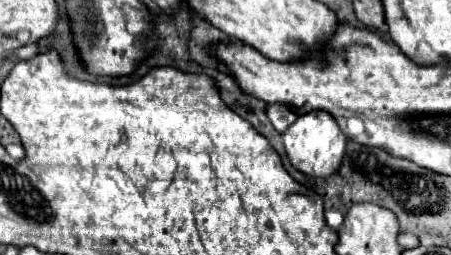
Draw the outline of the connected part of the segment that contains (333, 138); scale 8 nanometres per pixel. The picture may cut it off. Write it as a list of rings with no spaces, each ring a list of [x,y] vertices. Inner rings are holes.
[[[315,110],[299,116],[297,122],[285,130],[283,144],[295,170],[313,178],[329,178],[339,170],[339,164],[343,162],[343,156],[347,150],[347,136],[339,132],[339,126],[335,124],[331,114],[323,110]]]

